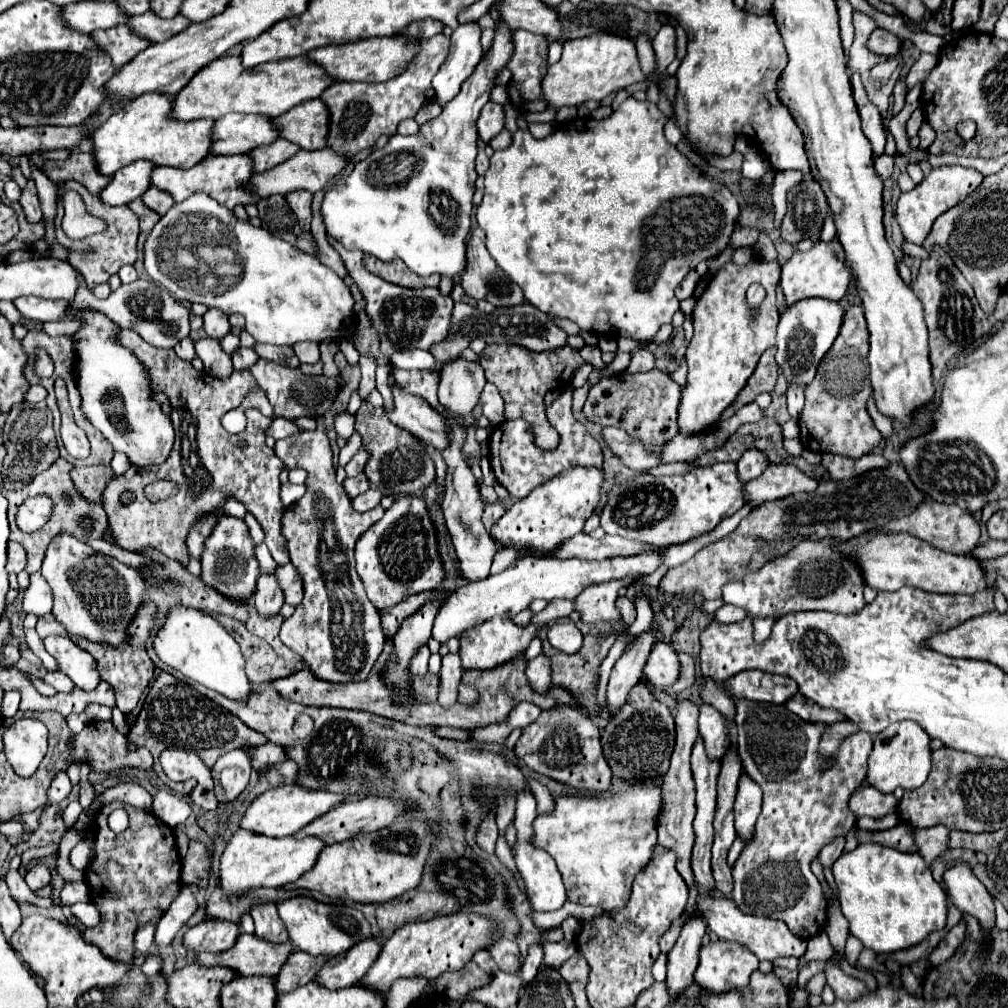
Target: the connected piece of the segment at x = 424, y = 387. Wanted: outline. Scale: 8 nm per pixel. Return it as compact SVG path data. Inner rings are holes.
M393 368L393 378L395 378L397 388L403 388L409 394L421 396L439 414L445 414L445 406L441 406L439 398L437 398L437 382L439 382L437 372L429 372L429 370L425 370L425 372L407 372L407 370Z

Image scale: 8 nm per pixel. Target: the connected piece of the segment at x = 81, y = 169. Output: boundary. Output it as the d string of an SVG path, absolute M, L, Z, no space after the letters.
M75 150L67 160L45 162L43 172L53 182L65 182L67 178L73 178L81 182L91 194L99 194L99 190L103 190L105 184L111 182L113 176L101 176L101 172L97 170L97 162L93 160L95 156L91 152Z

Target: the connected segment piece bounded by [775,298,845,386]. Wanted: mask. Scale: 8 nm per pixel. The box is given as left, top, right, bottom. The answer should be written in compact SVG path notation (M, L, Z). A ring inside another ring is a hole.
M805 298L805 300L799 300L795 302L793 306L789 306L783 314L781 314L781 320L779 320L779 326L777 326L777 364L781 366L785 378L789 382L797 382L799 386L805 386L813 380L815 376L815 368L819 364L819 360L823 358L823 354L831 348L831 344L835 342L837 334L839 334L839 328L841 328L841 322L843 322L843 306L835 300L827 300L827 298ZM795 328L803 328L809 336L811 336L811 342L813 342L813 362L809 366L791 366L789 362L789 356L787 356L787 342L793 338L793 330Z

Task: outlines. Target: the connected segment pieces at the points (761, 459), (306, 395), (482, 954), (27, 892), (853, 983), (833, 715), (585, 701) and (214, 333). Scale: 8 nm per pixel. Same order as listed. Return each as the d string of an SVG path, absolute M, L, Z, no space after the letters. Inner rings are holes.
M753 448L753 450L745 450L745 454L739 458L737 472L743 482L749 482L753 478L759 478L767 466L769 466L769 460L765 458L765 454Z
M261 358L249 370L251 370L253 378L257 380L257 384L267 392L273 412L287 420L295 420L301 416L309 416L309 418L323 416L333 406L333 402L339 394L339 386L341 386L341 376L335 376L335 378L329 378L325 374L305 376L299 372L299 368L281 366L281 364L269 362L269 360L261 360Z
M481 950L475 953L473 961L475 961L481 969L483 969L485 972L491 975L494 975L499 971L497 963L493 960L491 955L485 950Z
M9 870L5 882L7 882L9 892L11 892L11 896L13 896L15 902L36 903L36 905L47 908L51 906L51 899L37 896L37 894L25 884L25 880L23 880L21 874L19 874L19 870Z
M831 960L825 966L825 976L827 976L827 984L835 990L837 998L845 998L845 1000L853 1000L859 998L863 992L867 992L865 982L847 976L839 966L835 966Z
M795 694L787 704L785 704L789 710L793 710L797 716L805 718L807 722L829 722L829 724L837 724L837 722L843 722L845 716L837 710L829 710L829 708L821 708L817 706L815 702L807 700L803 694Z
M583 626L581 632L583 632L583 636L585 636L585 642L583 642L581 650L579 650L577 654L571 654L571 656L569 656L569 654L561 654L559 650L555 650L555 648L549 644L549 640L547 640L547 628L541 628L541 630L537 632L537 636L539 636L541 642L543 642L543 654L547 654L547 656L551 658L551 662L553 662L553 664L551 664L553 682L555 682L557 686L565 686L565 688L571 690L573 694L581 694L581 706L583 706L585 710L591 708L591 712L599 714L597 708L595 708L595 704L593 704L593 680L599 680L599 664L601 664L601 660L605 658L605 654L609 652L609 644L607 644L609 636L607 636L603 630L593 632L593 630L587 628L587 626Z
M217 308L207 310L207 314L203 314L203 320L205 320L203 330L205 330L207 336L211 336L211 338L221 340L225 334L231 332L231 324L229 324L229 320L227 320L227 314L223 314L223 312L217 310Z

